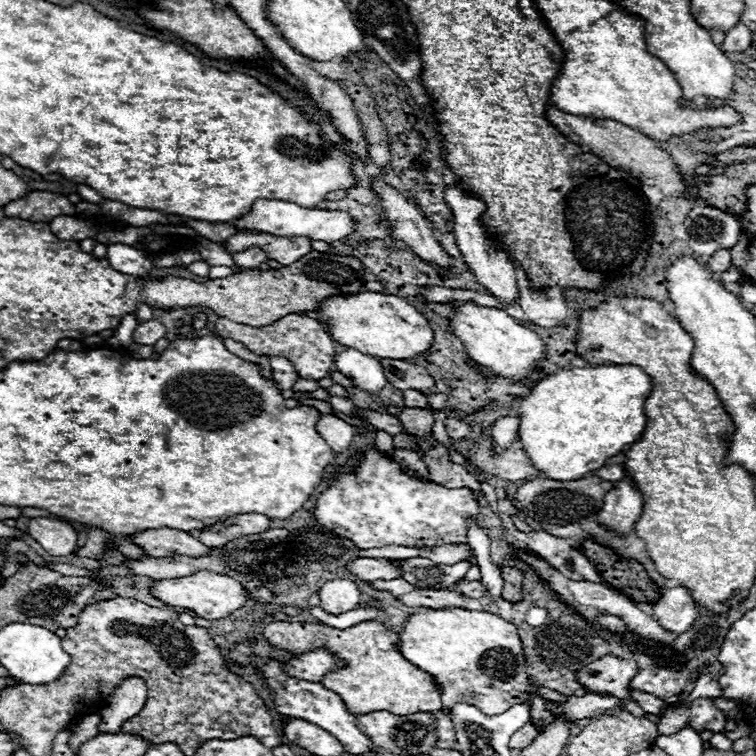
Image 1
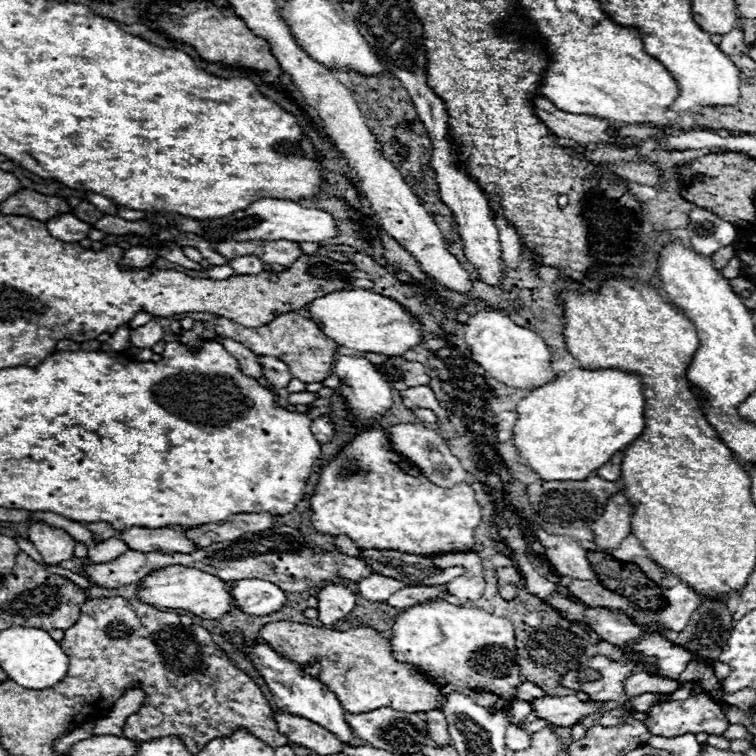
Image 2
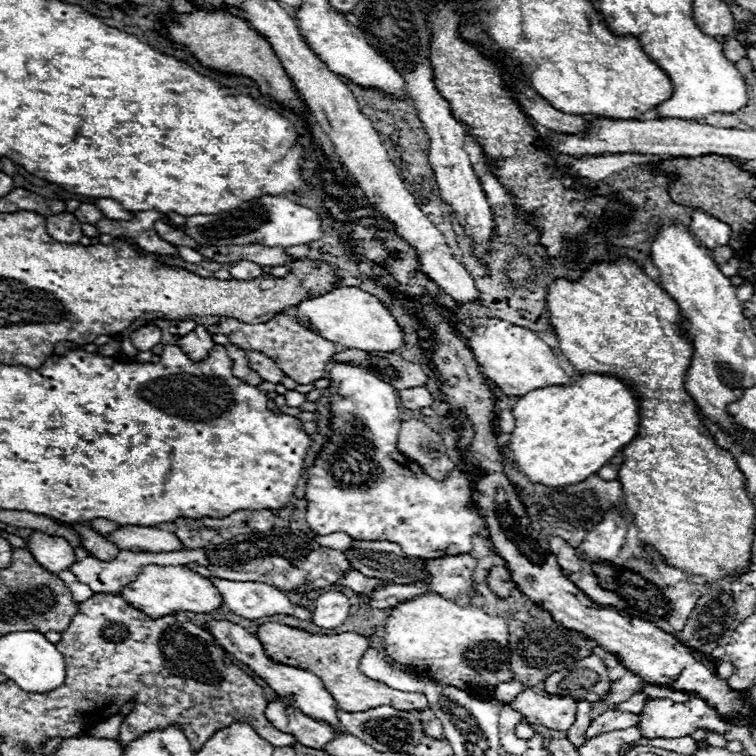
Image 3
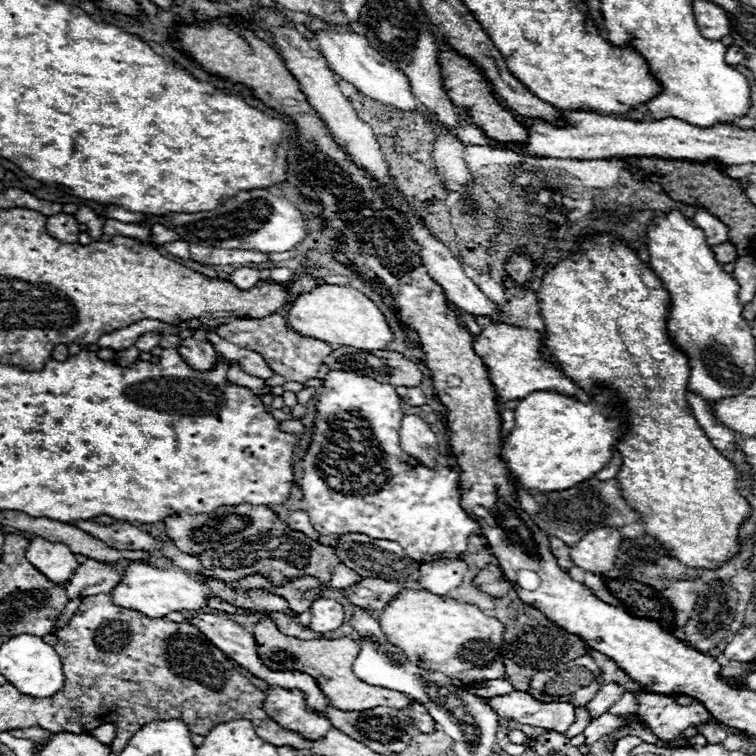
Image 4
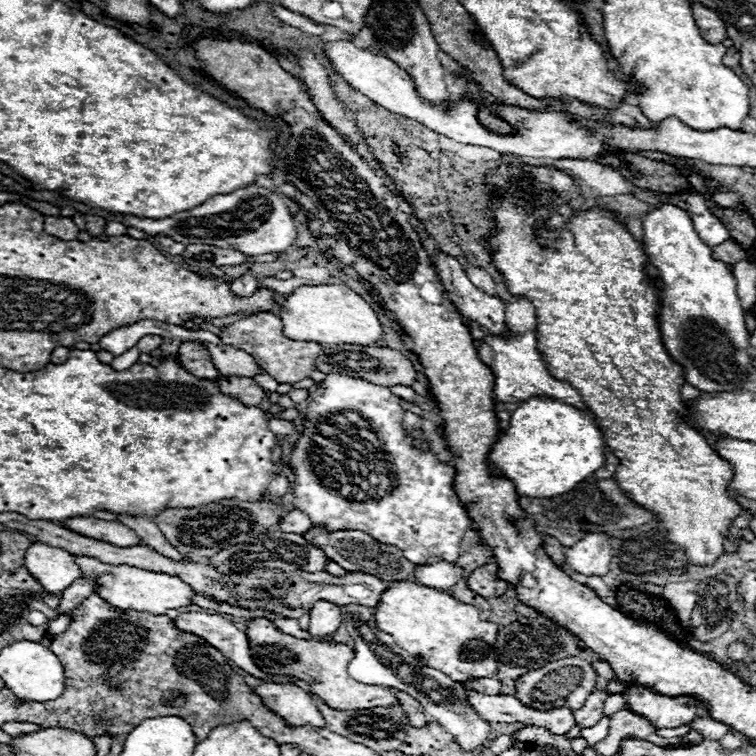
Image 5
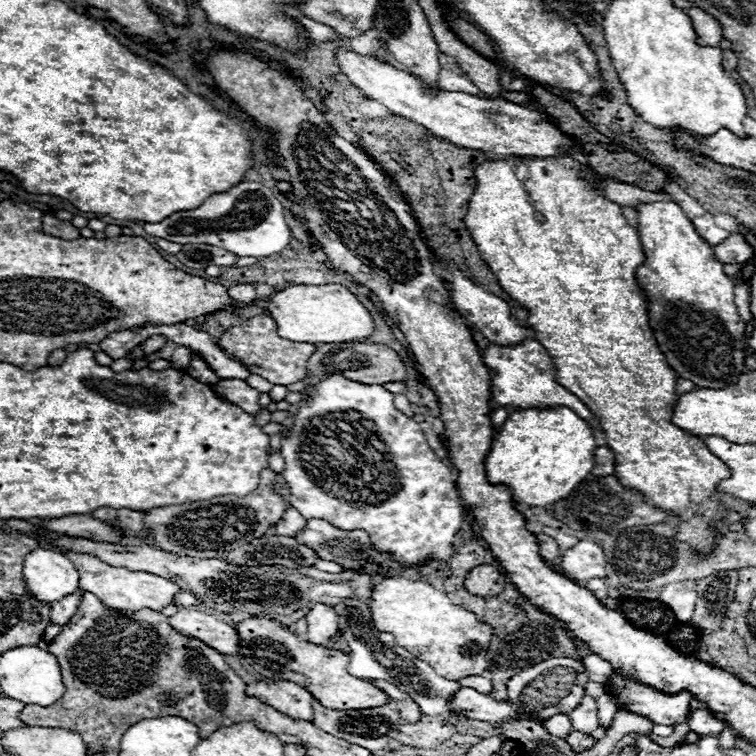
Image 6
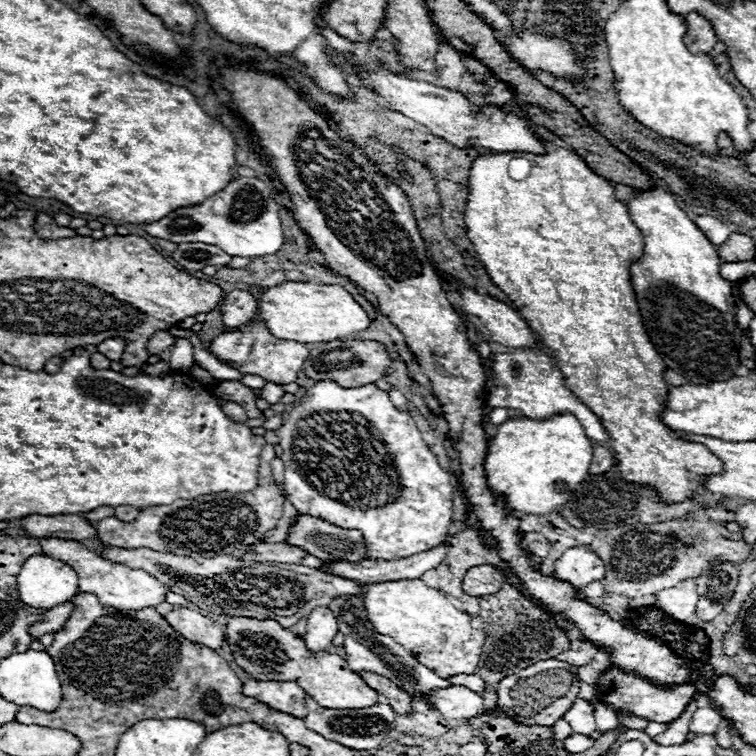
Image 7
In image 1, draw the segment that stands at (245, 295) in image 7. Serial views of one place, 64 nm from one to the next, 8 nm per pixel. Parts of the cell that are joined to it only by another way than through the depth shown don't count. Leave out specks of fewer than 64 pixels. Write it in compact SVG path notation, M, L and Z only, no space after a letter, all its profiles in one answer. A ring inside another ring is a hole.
M248 248L240 254L232 254L232 260L242 270L258 270L258 266L266 262L266 254L258 248Z

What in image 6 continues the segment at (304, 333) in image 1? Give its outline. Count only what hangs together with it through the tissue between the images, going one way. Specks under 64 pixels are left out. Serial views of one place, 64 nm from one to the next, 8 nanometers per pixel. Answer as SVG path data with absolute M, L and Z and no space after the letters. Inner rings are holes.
M266 314L254 316L238 326L232 326L218 338L218 346L222 346L222 350L226 350L228 354L234 354L234 358L242 358L242 362L246 362L246 366L250 366L252 374L258 374L258 376L266 378L268 382L282 384L282 386L300 382L308 374L306 362L312 356L312 352L316 350L312 344L290 342L286 338L280 338L276 334L274 320Z

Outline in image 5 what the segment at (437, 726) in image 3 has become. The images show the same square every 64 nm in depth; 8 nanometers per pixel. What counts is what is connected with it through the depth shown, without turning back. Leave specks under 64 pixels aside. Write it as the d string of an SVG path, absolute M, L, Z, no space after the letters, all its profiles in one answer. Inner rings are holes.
M390 690L390 692L398 698L398 702L400 702L404 714L408 716L408 722L410 722L412 726L424 726L424 724L426 724L424 710L422 710L422 706L420 706L414 698L410 698L408 694L402 694L400 690Z

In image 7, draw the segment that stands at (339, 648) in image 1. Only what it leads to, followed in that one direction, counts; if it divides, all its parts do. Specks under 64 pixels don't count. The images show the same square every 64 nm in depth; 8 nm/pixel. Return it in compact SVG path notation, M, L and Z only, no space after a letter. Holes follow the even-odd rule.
M242 616L240 618L230 618L226 622L226 642L228 642L228 646L234 654L236 664L244 672L248 672L250 676L256 676L260 680L294 680L294 682L298 682L298 686L302 686L302 690L306 690L306 694L310 698L314 698L314 702L318 702L324 708L344 710L344 708L364 708L364 706L374 706L376 704L376 694L378 692L372 690L370 686L366 686L362 682L362 678L346 666L344 658L340 658L336 654L328 654L328 652L318 652L318 654L308 652L304 640L300 636L282 628L274 620L254 620L254 618L242 618Z

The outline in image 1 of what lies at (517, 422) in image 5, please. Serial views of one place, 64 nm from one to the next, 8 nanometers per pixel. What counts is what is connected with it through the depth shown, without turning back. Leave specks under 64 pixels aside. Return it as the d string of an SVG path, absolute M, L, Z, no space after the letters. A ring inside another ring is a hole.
M584 366L558 370L538 382L532 392L520 402L518 440L536 470L550 480L578 480L602 468L608 458L634 444L646 426L644 402L652 390L650 376L638 366Z

